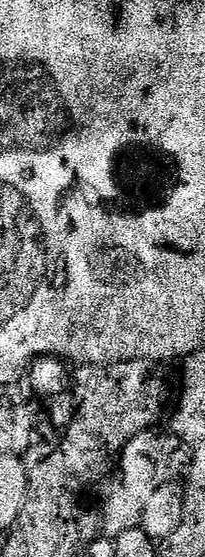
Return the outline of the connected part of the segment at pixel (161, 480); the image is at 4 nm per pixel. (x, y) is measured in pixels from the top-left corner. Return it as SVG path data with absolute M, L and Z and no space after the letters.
M154 430L141 432L136 438L132 438L132 442L128 442L128 446L124 446L116 471L109 477L110 485L102 496L101 535L117 538L139 527L144 518L144 510L148 507L149 500L155 496L156 490L171 483L170 456L166 453L165 442L156 433Z

